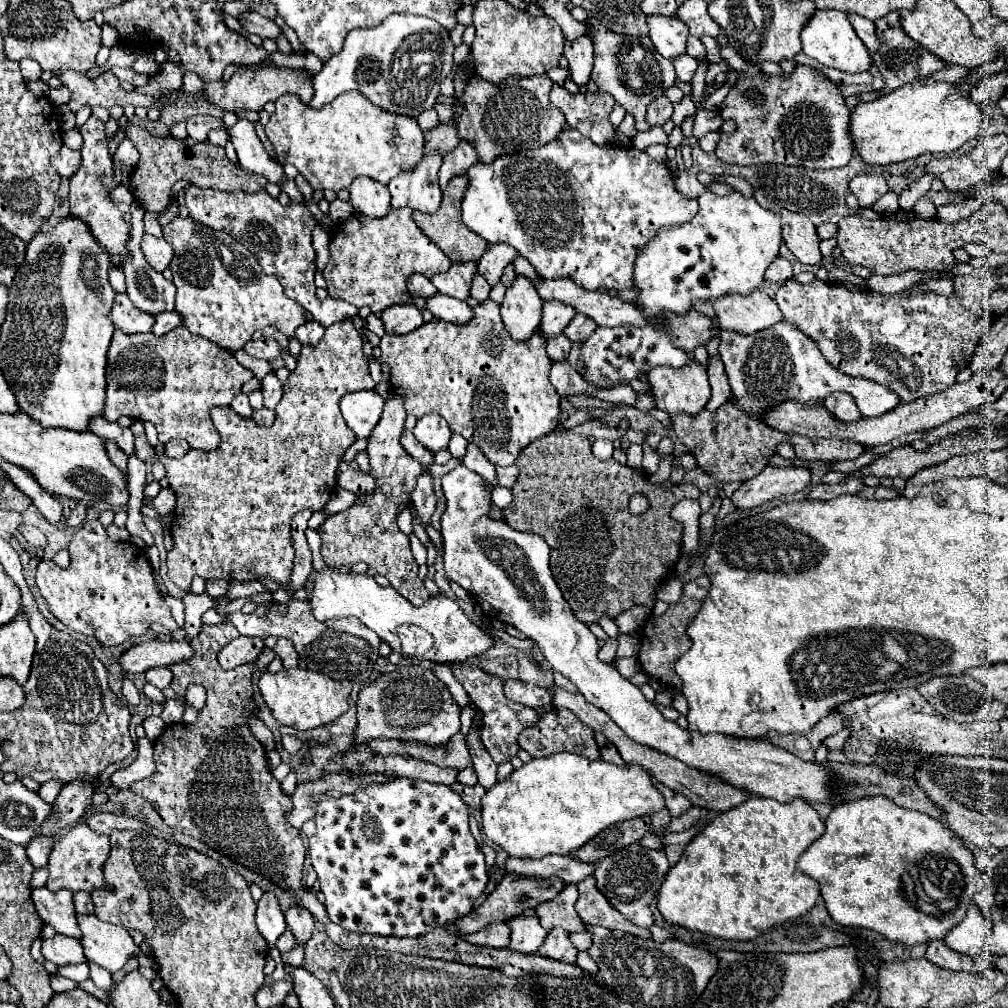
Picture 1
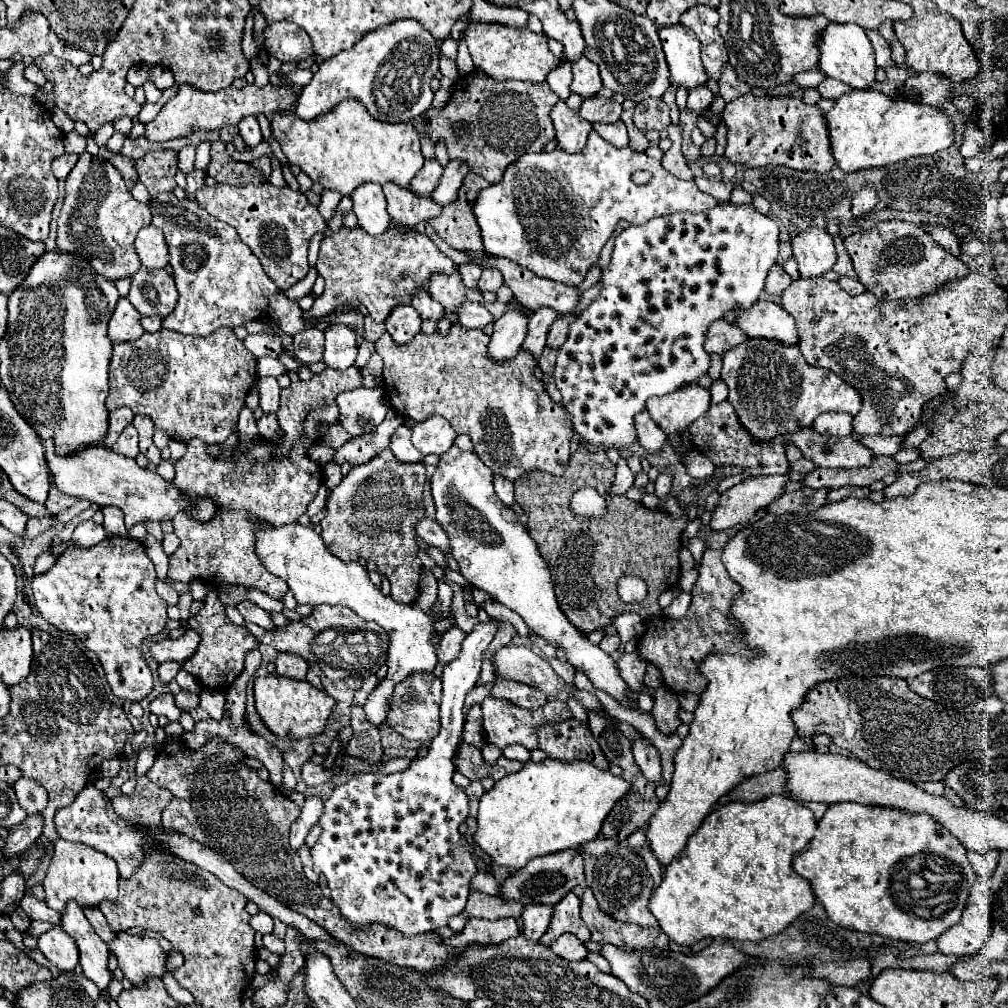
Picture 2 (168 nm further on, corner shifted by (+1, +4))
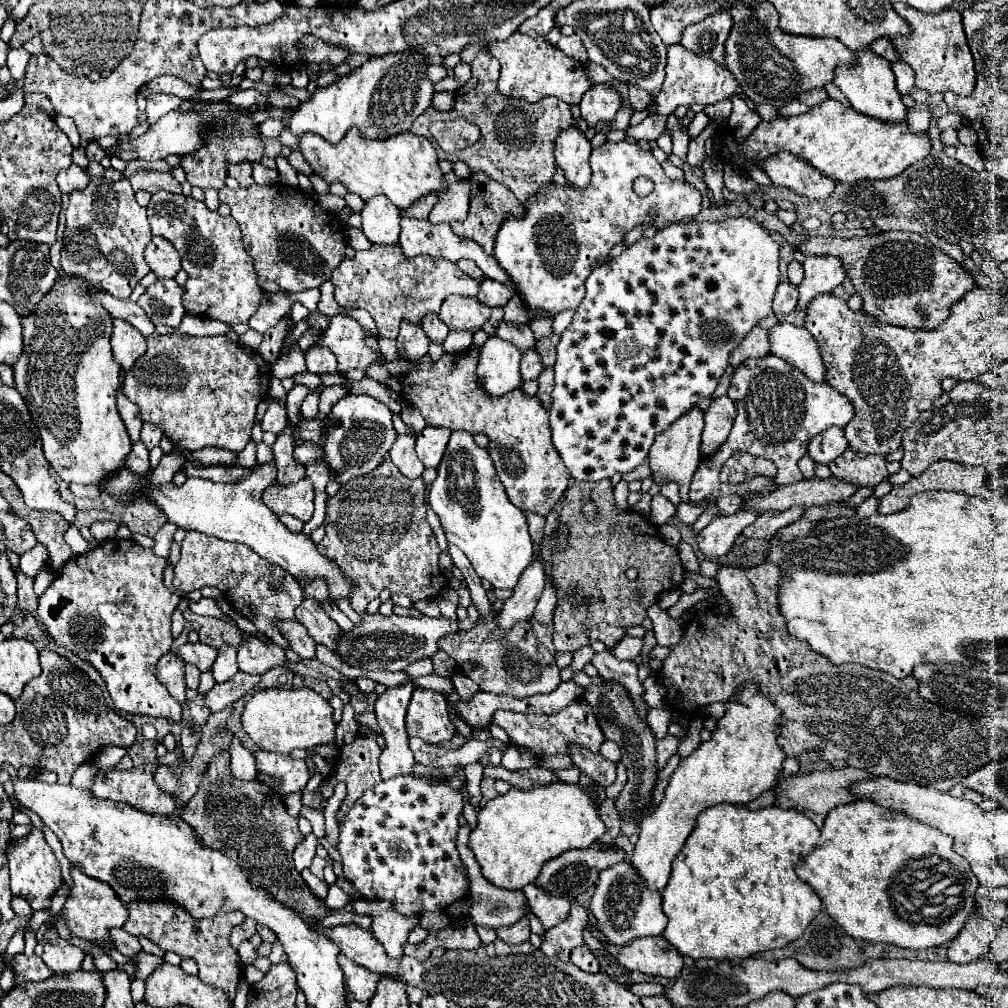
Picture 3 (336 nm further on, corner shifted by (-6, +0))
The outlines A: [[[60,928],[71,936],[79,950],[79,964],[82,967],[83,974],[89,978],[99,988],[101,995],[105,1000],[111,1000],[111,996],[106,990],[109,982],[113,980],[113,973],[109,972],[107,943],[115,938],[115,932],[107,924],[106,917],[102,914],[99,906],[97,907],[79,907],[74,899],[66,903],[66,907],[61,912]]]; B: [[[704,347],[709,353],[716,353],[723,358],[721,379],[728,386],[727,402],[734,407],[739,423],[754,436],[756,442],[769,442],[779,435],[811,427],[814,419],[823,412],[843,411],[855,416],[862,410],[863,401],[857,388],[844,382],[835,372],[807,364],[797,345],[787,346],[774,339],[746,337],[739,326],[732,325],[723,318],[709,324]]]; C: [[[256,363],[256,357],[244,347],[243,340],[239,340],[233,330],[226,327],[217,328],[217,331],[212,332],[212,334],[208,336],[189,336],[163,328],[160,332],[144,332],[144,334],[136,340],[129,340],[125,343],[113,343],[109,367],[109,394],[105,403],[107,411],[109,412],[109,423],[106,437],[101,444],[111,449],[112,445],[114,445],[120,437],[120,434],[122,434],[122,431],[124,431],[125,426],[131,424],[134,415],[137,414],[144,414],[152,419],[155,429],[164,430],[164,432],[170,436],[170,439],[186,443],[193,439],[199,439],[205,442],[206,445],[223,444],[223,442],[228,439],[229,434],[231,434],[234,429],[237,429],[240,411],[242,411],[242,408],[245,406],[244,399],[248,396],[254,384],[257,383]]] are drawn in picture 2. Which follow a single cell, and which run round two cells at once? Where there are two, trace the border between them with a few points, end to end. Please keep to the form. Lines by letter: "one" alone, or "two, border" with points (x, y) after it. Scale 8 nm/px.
A: two, border (83, 907), (83, 914), (90, 926), (106, 943)
B: two, border (747, 337), (744, 341), (726, 349), (720, 354)
C: two, border (109, 413), (115, 408), (124, 406), (128, 407), (135, 414)

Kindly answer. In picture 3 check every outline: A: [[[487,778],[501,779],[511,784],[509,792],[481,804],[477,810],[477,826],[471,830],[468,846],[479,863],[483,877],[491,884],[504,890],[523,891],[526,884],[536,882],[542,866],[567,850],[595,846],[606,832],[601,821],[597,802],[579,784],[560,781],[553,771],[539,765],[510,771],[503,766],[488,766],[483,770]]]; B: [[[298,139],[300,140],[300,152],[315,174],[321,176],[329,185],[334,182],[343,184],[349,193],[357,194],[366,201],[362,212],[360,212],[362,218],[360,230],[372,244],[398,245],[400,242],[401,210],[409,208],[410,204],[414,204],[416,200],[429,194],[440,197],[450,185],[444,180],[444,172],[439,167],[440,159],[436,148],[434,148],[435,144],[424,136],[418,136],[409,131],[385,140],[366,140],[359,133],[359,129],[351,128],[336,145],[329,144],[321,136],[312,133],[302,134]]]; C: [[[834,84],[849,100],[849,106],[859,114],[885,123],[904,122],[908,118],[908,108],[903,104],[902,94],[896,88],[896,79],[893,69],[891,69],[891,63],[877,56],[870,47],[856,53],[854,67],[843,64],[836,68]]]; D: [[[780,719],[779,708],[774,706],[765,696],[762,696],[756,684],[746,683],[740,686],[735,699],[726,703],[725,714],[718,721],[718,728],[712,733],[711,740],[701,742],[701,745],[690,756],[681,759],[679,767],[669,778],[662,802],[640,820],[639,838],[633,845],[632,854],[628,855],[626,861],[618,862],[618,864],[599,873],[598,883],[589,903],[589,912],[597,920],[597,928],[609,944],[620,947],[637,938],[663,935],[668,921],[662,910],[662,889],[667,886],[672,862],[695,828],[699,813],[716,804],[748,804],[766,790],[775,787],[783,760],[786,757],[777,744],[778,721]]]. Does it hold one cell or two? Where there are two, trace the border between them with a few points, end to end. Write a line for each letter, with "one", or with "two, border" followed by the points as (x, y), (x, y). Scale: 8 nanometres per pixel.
A: two, border (559, 781), (529, 789), (512, 787)
B: two, border (366, 201), (382, 194), (396, 207), (401, 209)
C: one
D: two, border (625, 861), (636, 871), (651, 890), (661, 891)

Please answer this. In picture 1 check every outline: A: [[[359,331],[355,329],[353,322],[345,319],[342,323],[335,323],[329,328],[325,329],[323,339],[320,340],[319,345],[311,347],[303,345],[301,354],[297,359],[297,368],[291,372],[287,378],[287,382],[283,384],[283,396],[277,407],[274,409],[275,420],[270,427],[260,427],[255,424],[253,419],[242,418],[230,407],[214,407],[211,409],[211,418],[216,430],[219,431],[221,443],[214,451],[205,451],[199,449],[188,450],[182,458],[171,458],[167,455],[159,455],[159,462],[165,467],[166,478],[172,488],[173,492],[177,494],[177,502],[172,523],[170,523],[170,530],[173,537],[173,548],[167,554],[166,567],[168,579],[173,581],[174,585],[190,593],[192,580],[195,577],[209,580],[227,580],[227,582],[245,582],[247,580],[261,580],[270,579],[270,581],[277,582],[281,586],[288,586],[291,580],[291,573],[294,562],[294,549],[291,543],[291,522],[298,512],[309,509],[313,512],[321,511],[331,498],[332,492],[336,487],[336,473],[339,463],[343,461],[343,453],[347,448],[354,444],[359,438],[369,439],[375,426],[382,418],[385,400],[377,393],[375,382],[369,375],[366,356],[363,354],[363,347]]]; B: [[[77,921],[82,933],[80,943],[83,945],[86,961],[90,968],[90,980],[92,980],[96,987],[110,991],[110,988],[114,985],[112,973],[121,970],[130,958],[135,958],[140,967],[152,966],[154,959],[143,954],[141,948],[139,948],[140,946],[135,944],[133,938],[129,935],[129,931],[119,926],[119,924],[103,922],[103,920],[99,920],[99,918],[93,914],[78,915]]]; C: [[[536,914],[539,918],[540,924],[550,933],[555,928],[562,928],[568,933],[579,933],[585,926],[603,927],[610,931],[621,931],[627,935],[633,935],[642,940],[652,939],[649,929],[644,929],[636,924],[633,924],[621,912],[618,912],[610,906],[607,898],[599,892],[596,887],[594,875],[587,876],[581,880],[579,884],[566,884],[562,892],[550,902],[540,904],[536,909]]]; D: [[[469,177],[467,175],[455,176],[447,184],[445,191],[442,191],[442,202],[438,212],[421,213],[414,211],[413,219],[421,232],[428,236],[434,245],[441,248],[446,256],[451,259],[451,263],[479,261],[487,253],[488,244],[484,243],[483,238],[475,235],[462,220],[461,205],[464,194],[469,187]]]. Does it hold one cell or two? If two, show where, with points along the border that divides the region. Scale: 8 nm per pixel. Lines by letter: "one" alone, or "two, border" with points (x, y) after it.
A: two, border (373, 389), (350, 391), (339, 401), (340, 414), (357, 438)
B: two, border (88, 962), (94, 961), (106, 967), (111, 973)
C: two, border (576, 885), (577, 899), (574, 907), (584, 926)
D: one

